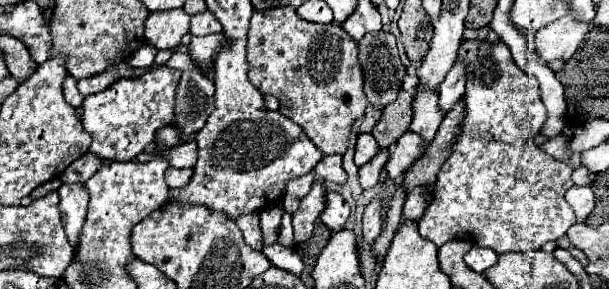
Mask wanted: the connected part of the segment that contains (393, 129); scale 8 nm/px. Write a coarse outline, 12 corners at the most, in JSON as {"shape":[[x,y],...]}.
{"shape":[[402,90],[382,110],[372,132],[390,148],[412,122],[412,92]]}

